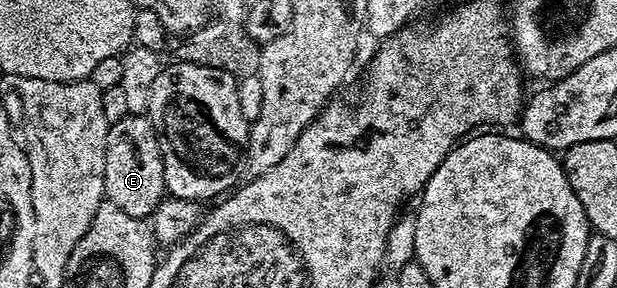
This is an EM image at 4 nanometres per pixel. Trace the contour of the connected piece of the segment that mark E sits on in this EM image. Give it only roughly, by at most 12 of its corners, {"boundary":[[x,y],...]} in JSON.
{"boundary":[[151,120],[109,125],[104,195],[151,218],[165,200]]}

